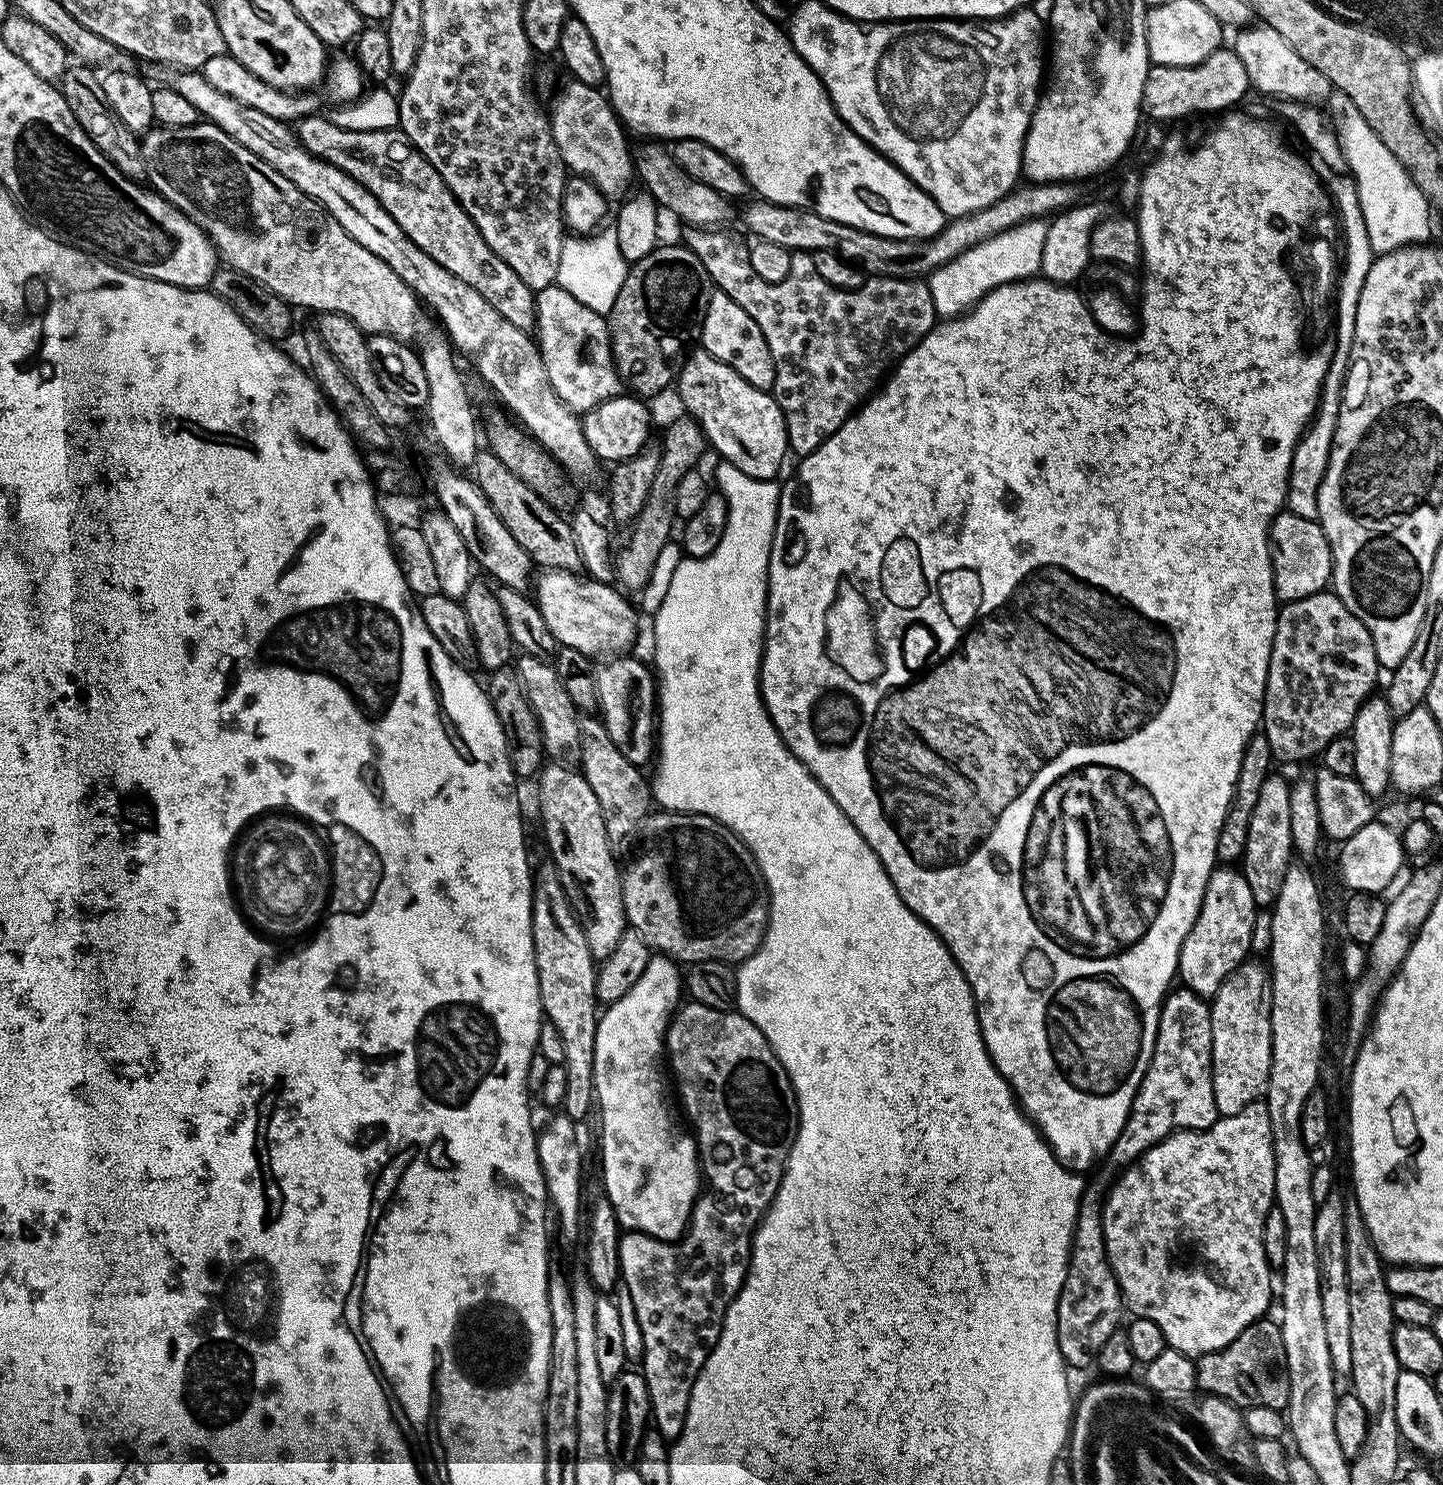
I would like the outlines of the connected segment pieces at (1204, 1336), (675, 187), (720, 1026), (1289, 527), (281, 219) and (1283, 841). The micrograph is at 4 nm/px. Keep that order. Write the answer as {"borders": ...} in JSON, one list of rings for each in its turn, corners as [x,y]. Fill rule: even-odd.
{"borders":[[[[1263,1099],[1255,1100],[1246,1110],[1238,1110],[1233,1116],[1220,1116],[1209,1127],[1203,1130],[1177,1130],[1165,1140],[1159,1140],[1154,1147],[1145,1152],[1135,1164],[1129,1164],[1122,1174],[1112,1184],[1112,1189],[1106,1192],[1102,1203],[1104,1206],[1104,1245],[1108,1261],[1112,1267],[1114,1278],[1120,1287],[1120,1296],[1124,1299],[1124,1306],[1133,1317],[1150,1318],[1155,1322],[1158,1330],[1166,1338],[1169,1348],[1176,1348],[1193,1358],[1217,1352],[1224,1348],[1246,1326],[1261,1319],[1268,1308],[1268,1303],[1274,1300],[1273,1269],[1268,1267],[1268,1259],[1262,1250],[1262,1226],[1266,1222],[1266,1214],[1274,1207],[1274,1146],[1272,1145],[1272,1131],[1270,1130],[1270,1110]]],[[[644,142],[641,144],[644,145],[640,149],[637,147],[634,152],[634,172],[639,183],[640,180],[644,183],[645,190],[657,200],[655,203],[661,209],[664,207],[666,211],[673,212],[678,219],[685,220],[683,222],[685,225],[693,228],[716,230],[727,225],[724,223],[732,216],[732,208],[728,205],[731,204],[729,197],[718,194],[718,190],[690,178],[690,174],[686,174],[686,170],[678,166],[671,151],[663,143]]],[[[695,1002],[681,1003],[676,1009],[671,1024],[668,1025],[666,1037],[666,1060],[672,1063],[672,1072],[676,1075],[676,1084],[680,1087],[680,1100],[684,1103],[684,1108],[688,1111],[687,1123],[698,1141],[698,1151],[702,1161],[702,1176],[706,1181],[706,1187],[701,1191],[696,1205],[692,1208],[692,1218],[688,1222],[688,1231],[683,1237],[675,1242],[667,1240],[656,1240],[652,1236],[647,1236],[645,1232],[625,1231],[620,1238],[620,1275],[623,1287],[628,1287],[628,1296],[632,1299],[632,1312],[636,1315],[636,1324],[640,1327],[640,1340],[644,1343],[644,1381],[648,1387],[648,1397],[652,1403],[651,1419],[654,1421],[655,1431],[660,1432],[664,1439],[675,1442],[682,1434],[686,1426],[684,1415],[688,1412],[690,1398],[692,1397],[692,1387],[706,1362],[706,1358],[711,1354],[713,1346],[718,1342],[720,1331],[726,1318],[726,1310],[730,1302],[738,1294],[738,1290],[744,1285],[744,1279],[748,1273],[748,1263],[752,1257],[752,1234],[756,1230],[757,1224],[768,1211],[772,1200],[776,1197],[776,1191],[780,1185],[780,1180],[784,1176],[784,1164],[788,1160],[788,1151],[792,1148],[792,1143],[796,1141],[796,1131],[800,1125],[800,1111],[796,1105],[796,1095],[792,1089],[790,1078],[778,1062],[770,1042],[738,1010],[731,1012],[719,1012],[710,1006],[702,1006]]],[[[1282,510],[1272,520],[1268,531],[1272,559],[1272,577],[1277,601],[1287,602],[1325,591],[1332,583],[1332,551],[1319,519],[1298,518]]],[[[197,122],[182,129],[181,136],[184,137],[181,140],[172,140],[172,136],[174,136],[173,129],[163,126],[153,126],[143,133],[140,140],[140,153],[144,159],[144,176],[155,191],[159,192],[165,200],[169,200],[182,214],[186,214],[186,218],[194,221],[207,234],[212,245],[216,247],[219,259],[227,267],[254,278],[254,282],[258,282],[264,288],[269,288],[274,295],[287,300],[289,305],[295,306],[297,309],[299,309],[298,307],[313,308],[313,313],[316,314],[337,312],[350,318],[366,334],[392,336],[396,340],[405,342],[413,339],[411,336],[416,332],[416,323],[420,320],[420,308],[422,309],[421,301],[416,293],[406,286],[406,282],[402,282],[398,278],[398,274],[394,274],[394,270],[390,270],[390,266],[386,266],[386,262],[382,262],[382,258],[370,254],[370,250],[366,250],[366,246],[358,246],[358,242],[354,242],[354,238],[350,238],[346,234],[346,230],[342,230],[342,226],[338,226],[336,219],[329,212],[325,212],[317,200],[311,200],[309,196],[302,194],[302,190],[298,190],[298,186],[294,186],[294,182],[290,182],[290,178],[286,178],[274,166],[270,166],[265,160],[258,158],[258,154],[246,150],[246,146],[242,146],[234,138],[230,138],[230,134],[222,131],[217,124]]],[[[1269,774],[1266,782],[1262,782],[1262,792],[1258,794],[1258,802],[1254,805],[1250,830],[1246,834],[1246,850],[1242,857],[1242,871],[1257,906],[1271,906],[1276,903],[1282,890],[1282,878],[1286,878],[1288,865],[1294,860],[1290,834],[1290,784],[1276,775]]]]}

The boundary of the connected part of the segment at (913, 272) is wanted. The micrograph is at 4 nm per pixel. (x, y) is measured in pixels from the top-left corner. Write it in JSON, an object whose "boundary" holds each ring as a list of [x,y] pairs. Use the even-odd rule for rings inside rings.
{"boundary":[[[1058,180],[1053,184],[1028,182],[1025,185],[1025,188],[1013,188],[1011,192],[998,198],[998,202],[974,214],[949,219],[940,233],[928,236],[924,240],[899,240],[879,236],[861,228],[846,226],[842,222],[834,222],[830,218],[822,218],[822,214],[818,214],[811,207],[791,208],[759,198],[747,201],[749,204],[744,208],[744,224],[753,232],[756,240],[775,242],[791,253],[833,252],[849,264],[855,264],[869,277],[889,276],[903,280],[918,280],[931,276],[934,270],[946,266],[946,262],[970,250],[970,246],[978,246],[978,242],[986,242],[986,238],[1002,234],[1002,230],[1010,230],[1027,220],[1043,220],[1053,214],[1059,214],[1073,207],[1081,199],[1079,190],[1075,188],[1077,185],[1072,182]]]}

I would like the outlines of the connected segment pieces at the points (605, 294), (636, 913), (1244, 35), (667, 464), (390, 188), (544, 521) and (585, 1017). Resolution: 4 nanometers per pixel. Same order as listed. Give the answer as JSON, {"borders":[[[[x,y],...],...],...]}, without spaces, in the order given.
{"borders":[[[[604,226],[595,234],[572,234],[565,239],[562,258],[558,258],[556,283],[574,294],[582,306],[590,306],[590,310],[607,314],[614,306],[614,298],[618,298],[618,290],[622,290],[622,282],[629,270],[629,261],[622,258],[622,250],[618,246],[615,227]]],[[[656,810],[640,824],[635,844],[636,860],[622,868],[622,902],[628,928],[642,934],[653,953],[684,966],[698,962],[739,966],[758,950],[768,929],[768,887],[754,854],[738,834],[709,816]]],[[[1258,24],[1258,27],[1254,27],[1250,26],[1237,31],[1235,33],[1237,36],[1232,42],[1232,49],[1246,67],[1249,85],[1255,91],[1257,89],[1266,94],[1288,96],[1292,100],[1298,100],[1297,103],[1300,104],[1320,102],[1330,97],[1332,87],[1324,74],[1319,73],[1314,66],[1310,66],[1272,27],[1265,24]]],[[[680,414],[680,417],[669,426],[664,432],[664,444],[660,448],[660,465],[654,483],[650,486],[650,494],[646,494],[646,506],[638,514],[638,518],[632,521],[628,541],[619,545],[615,553],[616,579],[615,583],[621,589],[636,592],[648,584],[668,539],[672,536],[672,527],[677,527],[678,517],[676,515],[676,491],[678,482],[682,480],[682,474],[693,471],[696,464],[706,452],[706,441],[700,424],[687,414]]],[[[320,114],[300,117],[295,121],[294,131],[296,137],[300,139],[301,146],[311,156],[330,162],[338,170],[342,170],[347,176],[357,180],[370,194],[374,194],[374,198],[379,200],[380,205],[390,214],[390,218],[394,218],[394,222],[402,226],[404,233],[423,252],[430,254],[430,258],[434,258],[438,266],[450,270],[454,278],[462,278],[466,286],[474,286],[474,290],[478,290],[478,294],[482,294],[482,298],[486,298],[486,302],[490,302],[490,306],[494,306],[494,310],[498,310],[498,314],[502,314],[506,322],[511,322],[513,326],[518,326],[518,330],[527,333],[535,329],[536,292],[530,286],[526,286],[526,282],[522,282],[522,278],[518,278],[518,274],[514,274],[514,270],[510,270],[510,266],[506,266],[506,262],[502,262],[502,258],[498,258],[498,254],[494,254],[490,246],[486,246],[482,234],[476,229],[464,207],[454,198],[446,182],[442,182],[438,170],[434,170],[434,166],[426,162],[424,155],[410,143],[403,132],[396,128],[366,130],[365,132],[342,130],[334,126],[331,119],[324,117],[323,120]]],[[[477,451],[472,470],[476,472],[475,483],[486,494],[486,498],[494,506],[495,512],[502,518],[510,534],[513,534],[537,567],[544,570],[558,568],[564,572],[575,573],[583,569],[581,555],[578,554],[574,542],[571,523],[565,517],[563,519],[553,505],[545,501],[534,489],[530,489],[492,451]]],[[[545,862],[534,872],[532,893],[532,937],[534,958],[538,970],[540,1007],[545,1019],[556,1027],[564,1044],[566,1092],[563,1113],[577,1124],[581,1123],[594,1104],[593,1062],[597,1038],[598,1001],[596,998],[597,961],[592,959],[586,934],[576,911],[562,890],[556,865]]]]}

